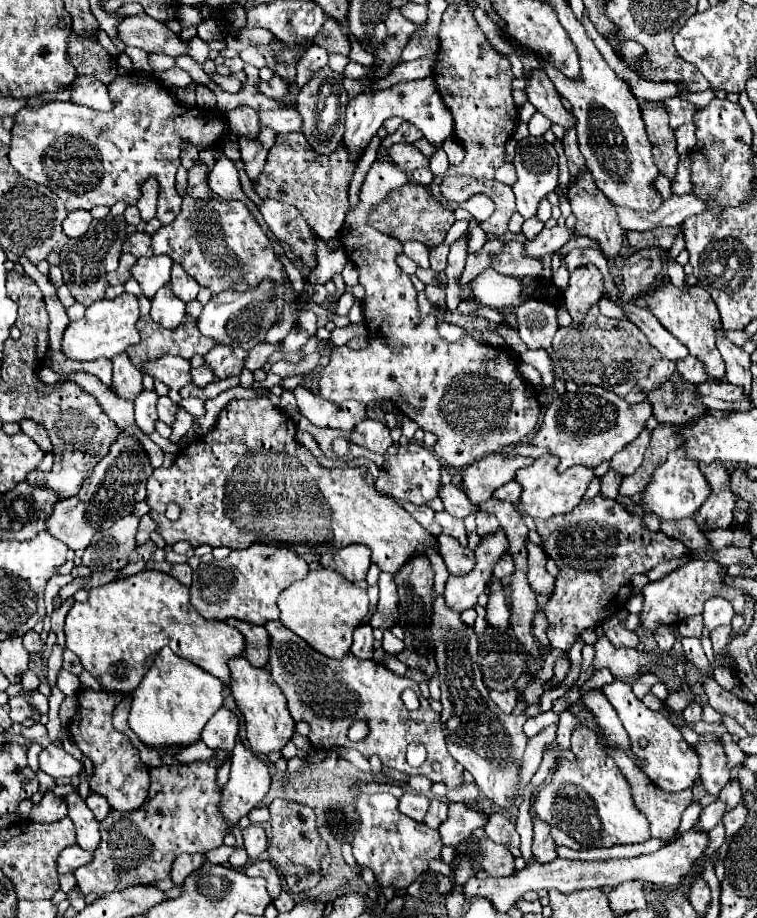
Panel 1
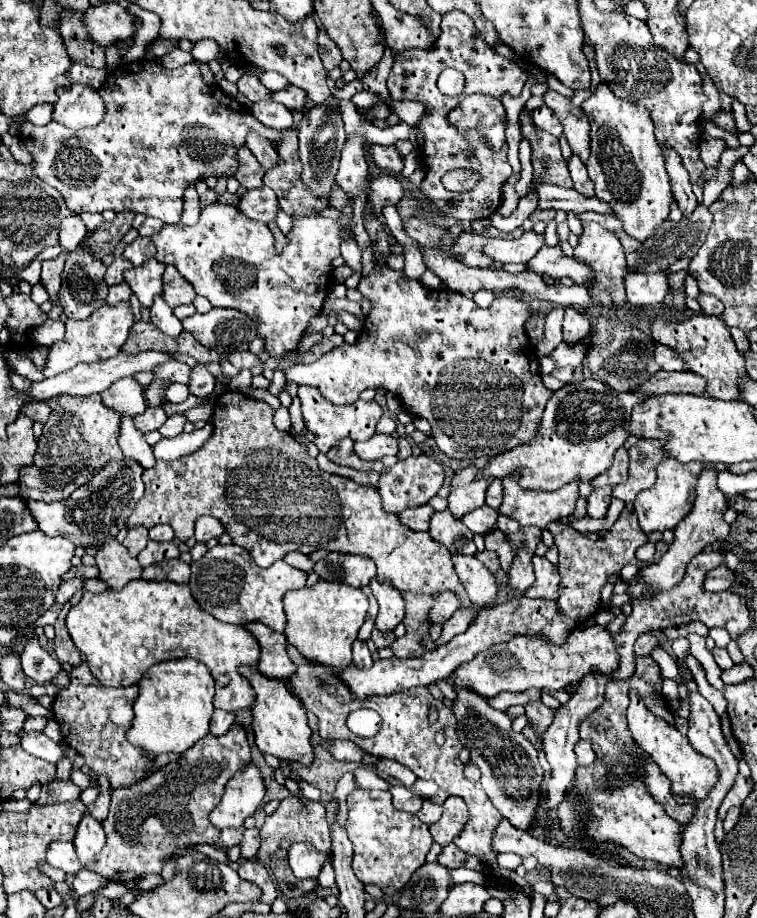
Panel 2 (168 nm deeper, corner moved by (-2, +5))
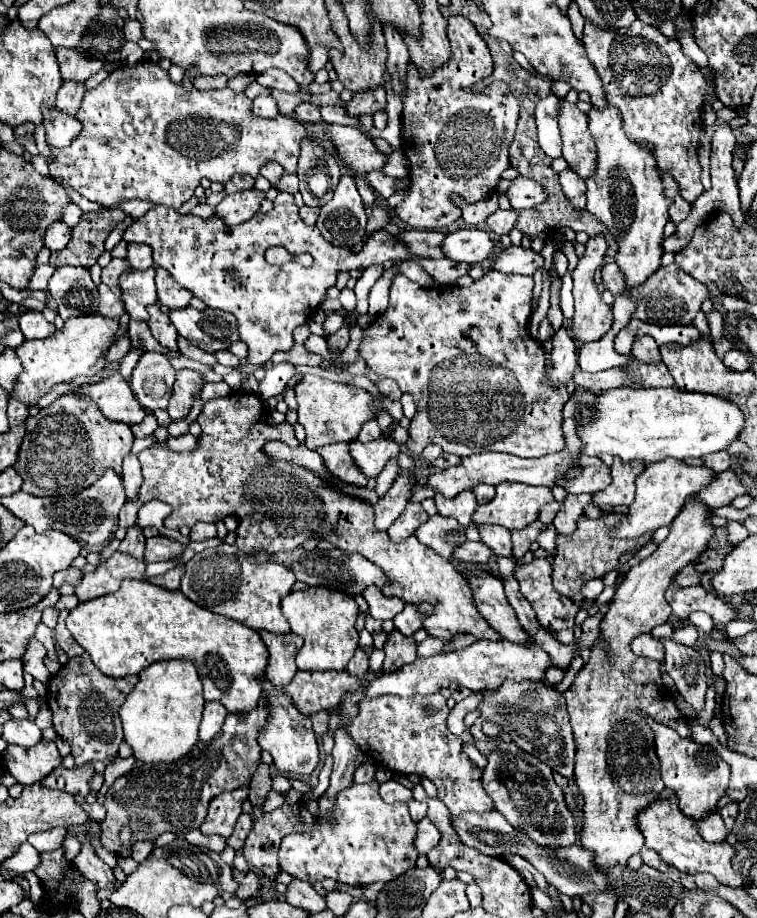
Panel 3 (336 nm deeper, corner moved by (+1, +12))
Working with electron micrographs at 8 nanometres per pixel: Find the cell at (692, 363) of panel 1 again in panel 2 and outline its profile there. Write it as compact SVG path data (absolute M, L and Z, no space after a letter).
M655 344L655 362L665 372L683 372L683 360L671 348L663 348L663 344Z

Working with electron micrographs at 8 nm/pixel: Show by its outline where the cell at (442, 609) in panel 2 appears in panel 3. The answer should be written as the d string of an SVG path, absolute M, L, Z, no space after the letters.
M406 605L402 613L398 613L394 617L394 627L398 631L402 631L404 635L412 635L418 629L422 629L422 621L420 621L420 609L416 609L414 605Z

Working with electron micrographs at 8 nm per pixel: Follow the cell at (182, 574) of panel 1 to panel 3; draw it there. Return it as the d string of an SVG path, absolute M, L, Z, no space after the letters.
M174 567L170 571L166 571L164 575L156 575L156 577L150 577L148 581L154 583L154 585L160 585L160 587L166 587L166 589L172 589L176 591L180 587L180 579L184 575L184 567Z

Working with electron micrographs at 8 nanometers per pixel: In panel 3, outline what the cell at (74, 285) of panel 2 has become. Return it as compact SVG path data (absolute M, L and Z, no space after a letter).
M60 267L50 277L48 289L58 303L58 315L66 321L74 315L98 311L98 287L86 267Z

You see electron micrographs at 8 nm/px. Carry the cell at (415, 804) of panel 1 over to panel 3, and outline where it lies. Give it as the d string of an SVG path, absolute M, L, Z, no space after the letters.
M390 779L390 781L386 781L386 783L380 785L380 797L382 797L386 803L394 803L394 801L404 801L404 803L408 803L408 801L414 799L414 797L412 797L412 789L400 785L400 783L394 781L394 779Z

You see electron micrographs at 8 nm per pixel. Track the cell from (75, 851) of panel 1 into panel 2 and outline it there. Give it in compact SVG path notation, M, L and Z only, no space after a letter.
M51 842L45 860L51 866L61 868L65 874L77 874L81 870L75 846L71 842Z

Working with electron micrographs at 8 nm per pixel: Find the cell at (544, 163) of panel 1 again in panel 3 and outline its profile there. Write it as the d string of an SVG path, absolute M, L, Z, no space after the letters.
M496 209L496 211L486 219L486 227L488 227L494 235L502 237L502 235L508 235L508 233L512 231L512 227L514 227L514 223L516 223L516 217L518 217L516 209Z

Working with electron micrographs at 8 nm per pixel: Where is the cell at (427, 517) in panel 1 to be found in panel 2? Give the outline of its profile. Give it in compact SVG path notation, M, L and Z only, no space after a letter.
M423 504L423 508L409 508L407 512L399 514L399 522L403 526L407 526L409 530L415 530L415 532L423 530L425 532L425 530L429 530L429 520L431 520L433 512L435 510L429 504Z

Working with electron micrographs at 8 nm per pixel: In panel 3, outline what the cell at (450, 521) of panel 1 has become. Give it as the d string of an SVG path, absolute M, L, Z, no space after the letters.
M434 515L416 529L416 537L420 543L432 547L444 559L454 559L452 553L456 545L466 541L466 527L462 527L456 519Z

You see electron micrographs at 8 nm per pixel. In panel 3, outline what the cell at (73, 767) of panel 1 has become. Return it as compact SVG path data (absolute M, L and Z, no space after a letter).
M10 719L4 729L2 729L2 737L12 743L12 745L20 745L24 749L30 749L32 745L38 745L42 739L42 729L28 719Z

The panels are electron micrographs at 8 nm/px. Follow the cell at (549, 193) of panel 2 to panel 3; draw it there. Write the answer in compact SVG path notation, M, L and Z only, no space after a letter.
M516 177L512 187L508 189L508 197L510 197L510 205L520 211L520 209L530 209L544 203L548 199L548 193L540 189L540 183L532 179Z

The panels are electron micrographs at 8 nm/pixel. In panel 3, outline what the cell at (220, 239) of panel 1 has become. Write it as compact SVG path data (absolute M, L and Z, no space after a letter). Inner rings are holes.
M280 193L273 201L270 213L256 213L252 219L240 223L240 225L224 225L220 217L212 215L210 219L200 219L194 215L182 215L174 209L166 207L152 207L144 217L136 219L124 233L126 243L146 243L154 251L154 265L164 267L184 289L188 289L194 297L202 299L208 307L230 311L238 319L238 331L240 339L248 345L248 361L250 365L264 365L270 361L270 357L276 351L290 351L294 345L292 331L306 323L320 307L320 303L326 297L326 291L336 283L336 275L340 271L350 271L358 267L370 267L374 263L386 263L386 261L402 261L402 259L420 259L414 255L406 243L402 243L398 237L394 237L388 231L376 231L362 253L352 253L346 247L334 247L330 245L316 225L306 225L299 215L299 207L294 202L294 196L290 193ZM272 245L282 245L288 249L290 255L310 253L314 257L312 267L302 267L296 261L290 261L282 267L268 265L264 259L264 251Z

